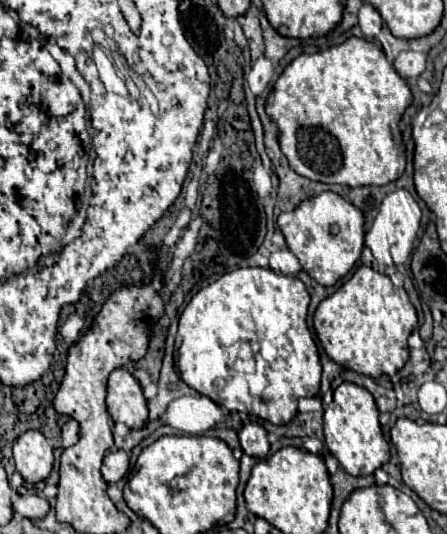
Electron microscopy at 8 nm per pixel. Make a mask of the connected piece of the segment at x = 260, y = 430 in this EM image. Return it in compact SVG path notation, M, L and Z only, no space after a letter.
M246 422L238 432L238 440L240 440L244 454L248 454L248 456L264 458L270 452L268 432L258 422Z

